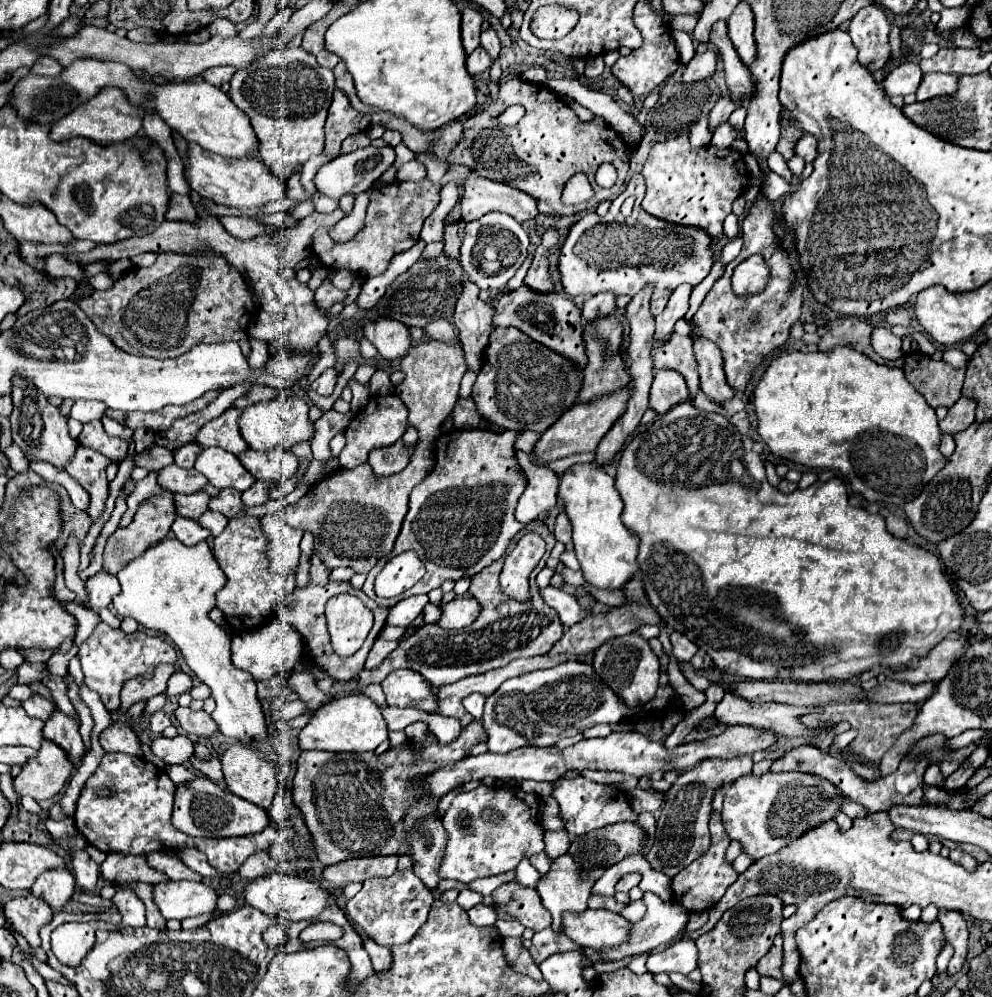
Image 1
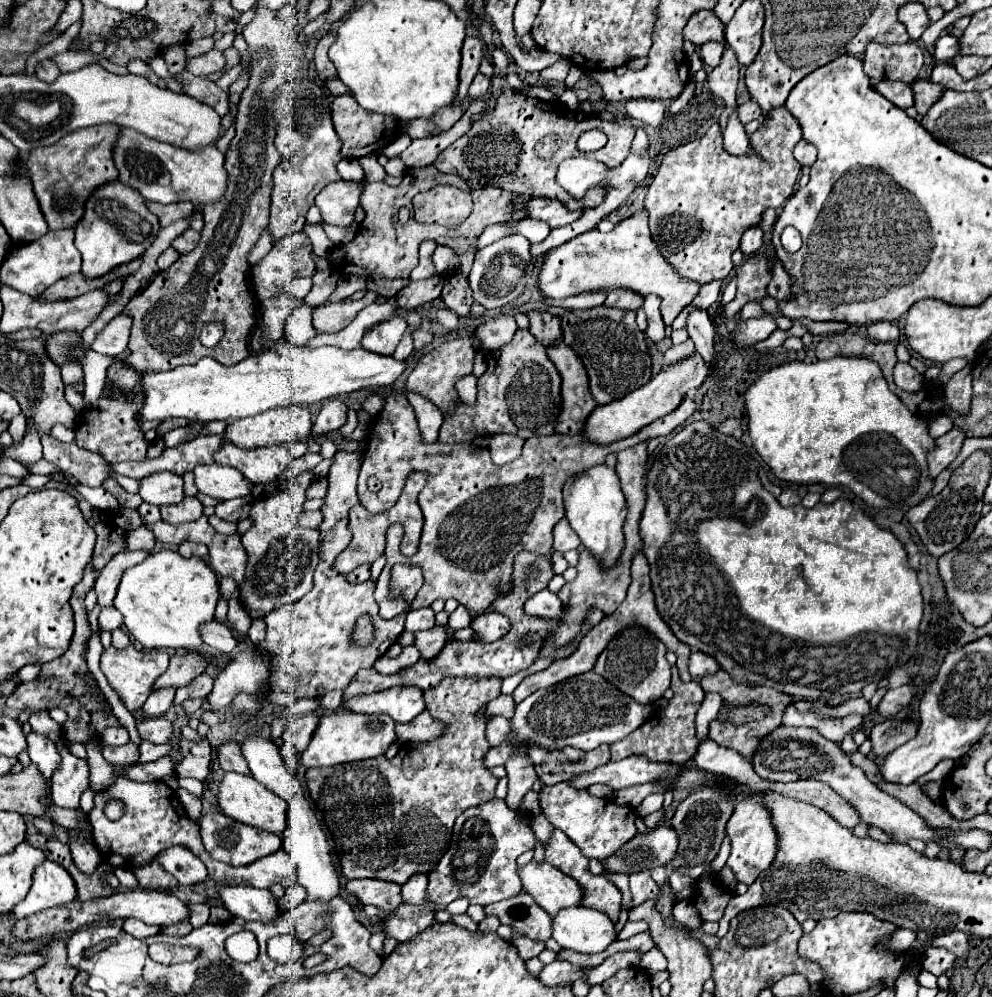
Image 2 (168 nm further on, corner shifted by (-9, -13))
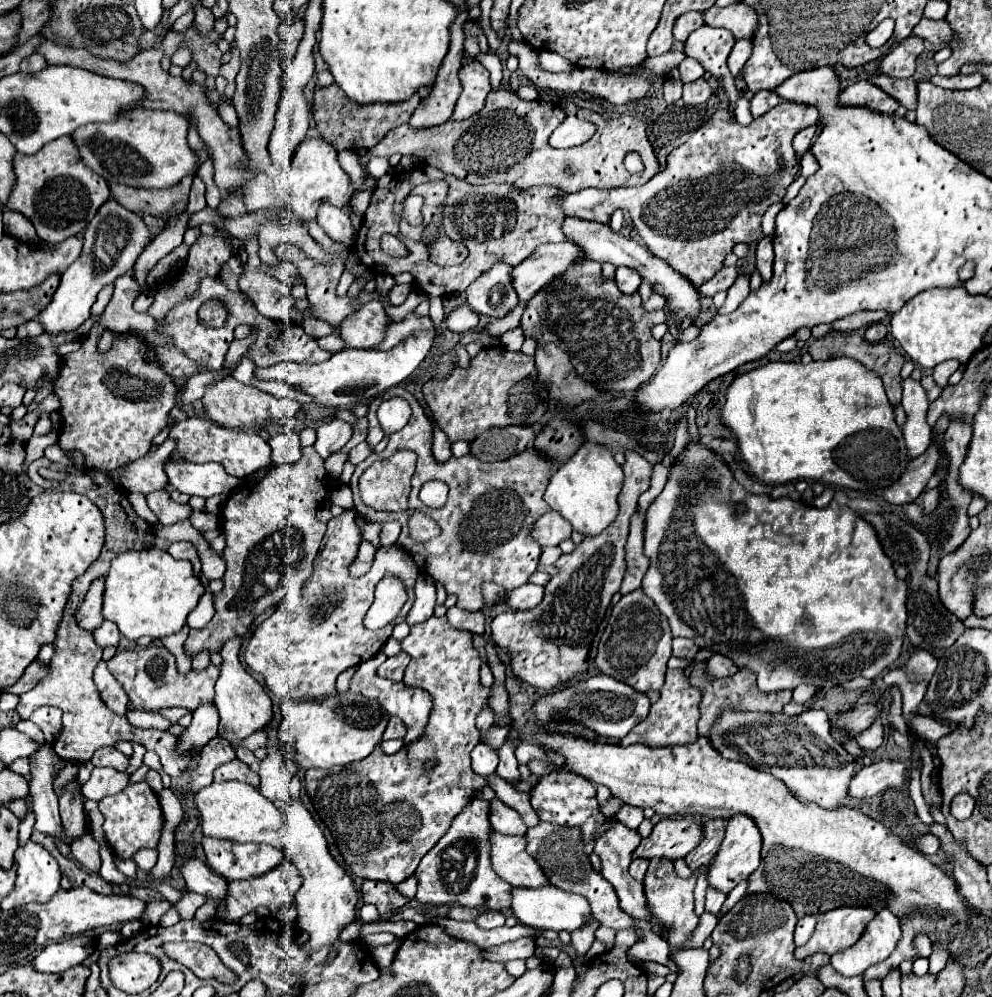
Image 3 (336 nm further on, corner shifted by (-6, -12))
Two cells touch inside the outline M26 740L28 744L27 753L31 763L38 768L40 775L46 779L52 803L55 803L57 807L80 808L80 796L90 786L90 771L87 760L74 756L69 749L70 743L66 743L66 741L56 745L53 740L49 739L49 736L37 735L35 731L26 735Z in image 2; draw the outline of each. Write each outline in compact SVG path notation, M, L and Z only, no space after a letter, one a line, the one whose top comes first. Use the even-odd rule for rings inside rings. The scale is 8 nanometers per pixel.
M35 731L26 735L26 740L28 744L27 753L31 763L38 768L40 775L49 783L61 760L55 742L49 739L49 736L37 735Z
M70 743L56 745L60 753L60 765L48 783L48 793L57 807L80 808L80 796L90 786L90 771L87 760L71 753Z

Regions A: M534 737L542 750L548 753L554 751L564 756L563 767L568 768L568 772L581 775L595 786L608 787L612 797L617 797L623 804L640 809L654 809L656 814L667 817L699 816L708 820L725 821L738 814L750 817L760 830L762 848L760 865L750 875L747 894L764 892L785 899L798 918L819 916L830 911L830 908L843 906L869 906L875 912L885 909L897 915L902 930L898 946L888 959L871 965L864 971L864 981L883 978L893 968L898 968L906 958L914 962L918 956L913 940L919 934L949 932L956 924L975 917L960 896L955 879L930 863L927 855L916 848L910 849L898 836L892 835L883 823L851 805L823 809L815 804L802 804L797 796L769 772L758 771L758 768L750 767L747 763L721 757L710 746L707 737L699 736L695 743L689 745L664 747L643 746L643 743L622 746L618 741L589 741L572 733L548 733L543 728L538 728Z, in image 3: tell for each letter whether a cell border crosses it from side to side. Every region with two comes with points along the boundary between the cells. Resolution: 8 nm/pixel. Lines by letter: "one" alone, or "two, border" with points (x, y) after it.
A: one

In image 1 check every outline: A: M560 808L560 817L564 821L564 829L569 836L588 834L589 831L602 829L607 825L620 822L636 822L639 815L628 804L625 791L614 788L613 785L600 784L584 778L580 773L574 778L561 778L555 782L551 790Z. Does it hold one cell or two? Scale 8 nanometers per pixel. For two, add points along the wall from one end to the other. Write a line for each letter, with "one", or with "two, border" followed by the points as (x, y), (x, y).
A: one

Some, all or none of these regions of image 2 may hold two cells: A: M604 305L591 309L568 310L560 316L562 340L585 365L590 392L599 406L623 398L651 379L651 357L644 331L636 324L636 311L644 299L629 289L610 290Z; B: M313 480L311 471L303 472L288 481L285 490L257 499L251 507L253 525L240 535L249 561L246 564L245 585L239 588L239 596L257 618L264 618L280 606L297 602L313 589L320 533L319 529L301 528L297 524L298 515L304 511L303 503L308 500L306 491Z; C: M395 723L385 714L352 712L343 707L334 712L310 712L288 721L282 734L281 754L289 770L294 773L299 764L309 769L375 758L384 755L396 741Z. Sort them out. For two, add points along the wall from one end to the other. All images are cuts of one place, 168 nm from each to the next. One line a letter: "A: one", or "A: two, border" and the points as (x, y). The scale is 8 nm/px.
A: two, border (604, 305), (619, 307), (625, 310), (636, 310)
B: one
C: two, border (321, 712), (310, 740), (300, 753), (300, 763)

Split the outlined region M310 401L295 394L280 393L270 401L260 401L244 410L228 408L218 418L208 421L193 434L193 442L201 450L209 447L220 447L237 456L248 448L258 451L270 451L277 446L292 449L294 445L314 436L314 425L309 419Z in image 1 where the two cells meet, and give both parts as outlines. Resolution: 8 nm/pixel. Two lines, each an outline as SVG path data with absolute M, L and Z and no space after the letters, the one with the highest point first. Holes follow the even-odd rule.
M280 393L270 401L260 401L260 403L250 405L241 410L241 415L237 420L241 439L244 439L249 448L258 451L270 451L277 446L292 449L294 445L302 441L311 440L315 428L308 417L309 406L310 401L306 398L295 394L288 395L288 393Z
M228 408L218 418L208 421L199 427L193 434L193 442L200 446L201 450L209 447L220 447L237 456L241 451L248 449L248 444L241 439L237 420L241 415L241 409Z

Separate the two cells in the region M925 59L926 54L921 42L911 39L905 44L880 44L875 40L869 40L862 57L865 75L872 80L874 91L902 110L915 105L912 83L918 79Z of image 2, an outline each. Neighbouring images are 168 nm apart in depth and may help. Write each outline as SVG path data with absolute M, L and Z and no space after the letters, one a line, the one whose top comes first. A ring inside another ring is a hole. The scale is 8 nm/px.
M909 39L905 44L880 44L875 40L869 40L866 45L864 57L864 72L872 82L880 80L902 81L913 83L924 65L926 54L919 41Z
M880 80L878 82L873 82L872 88L889 100L889 103L895 104L895 106L902 110L915 105L912 83Z

